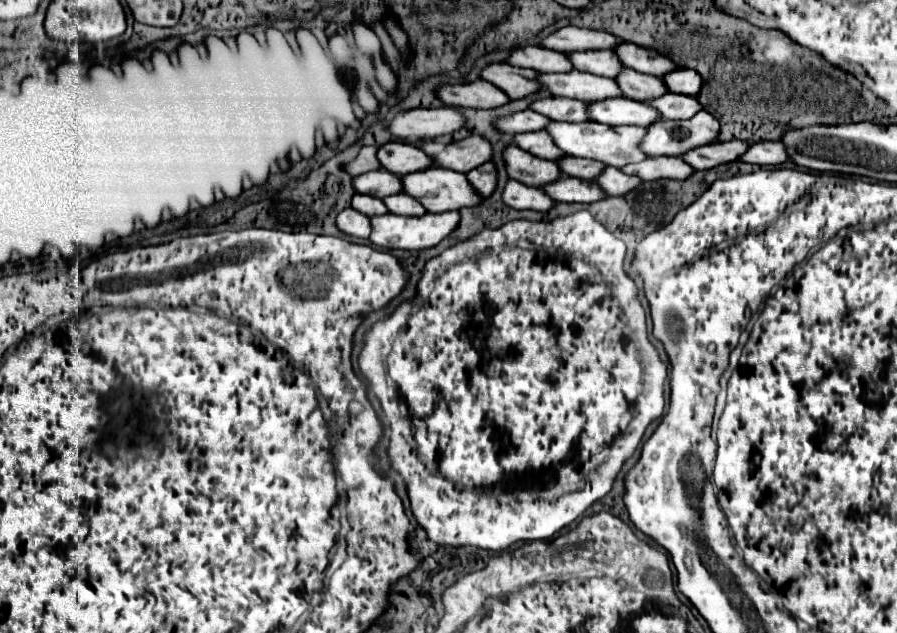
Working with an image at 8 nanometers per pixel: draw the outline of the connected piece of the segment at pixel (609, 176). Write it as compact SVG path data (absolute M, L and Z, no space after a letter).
M607 166L601 170L601 174L595 178L595 182L597 182L597 186L601 186L601 190L607 196L623 196L629 190L633 190L641 180L637 176L623 174L621 170L617 170L613 166Z

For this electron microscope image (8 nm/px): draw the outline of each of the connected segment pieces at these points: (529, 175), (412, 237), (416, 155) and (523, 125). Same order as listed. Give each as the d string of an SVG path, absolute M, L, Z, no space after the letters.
M505 146L503 162L505 162L505 170L509 178L535 188L541 188L543 184L549 184L549 180L557 180L561 176L555 162L537 158L521 150L519 146Z
M441 212L441 214L425 214L425 216L397 216L397 214L385 214L385 216L371 216L371 236L369 242L373 246L385 248L385 250L421 250L437 246L447 234L451 234L459 224L459 212Z
M389 142L377 150L379 164L397 176L425 170L433 164L433 160L419 148L403 144L403 142Z
M523 110L523 112L515 112L509 116L501 116L493 122L493 126L501 132L501 134L519 134L519 132L533 132L533 130L541 130L545 128L549 122L549 118L533 112L533 110Z

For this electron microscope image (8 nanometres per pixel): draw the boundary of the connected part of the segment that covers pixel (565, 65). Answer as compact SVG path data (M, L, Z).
M523 46L507 56L507 64L519 68L533 68L535 72L569 72L571 62L567 54L553 52L541 46Z

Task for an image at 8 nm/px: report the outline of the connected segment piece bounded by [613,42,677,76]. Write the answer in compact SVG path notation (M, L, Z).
M629 42L617 44L617 48L613 48L613 52L617 52L617 56L621 58L621 64L625 64L625 68L633 68L643 74L663 76L677 68L669 58L661 56L659 52L647 50L647 48L629 44Z

